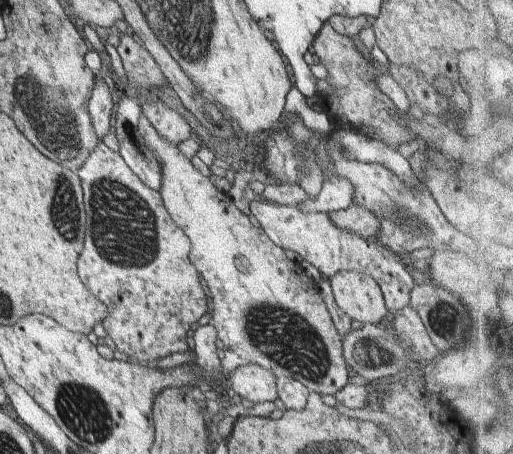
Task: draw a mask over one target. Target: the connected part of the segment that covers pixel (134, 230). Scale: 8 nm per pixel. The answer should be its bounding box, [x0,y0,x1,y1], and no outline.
[76,141,209,362]

